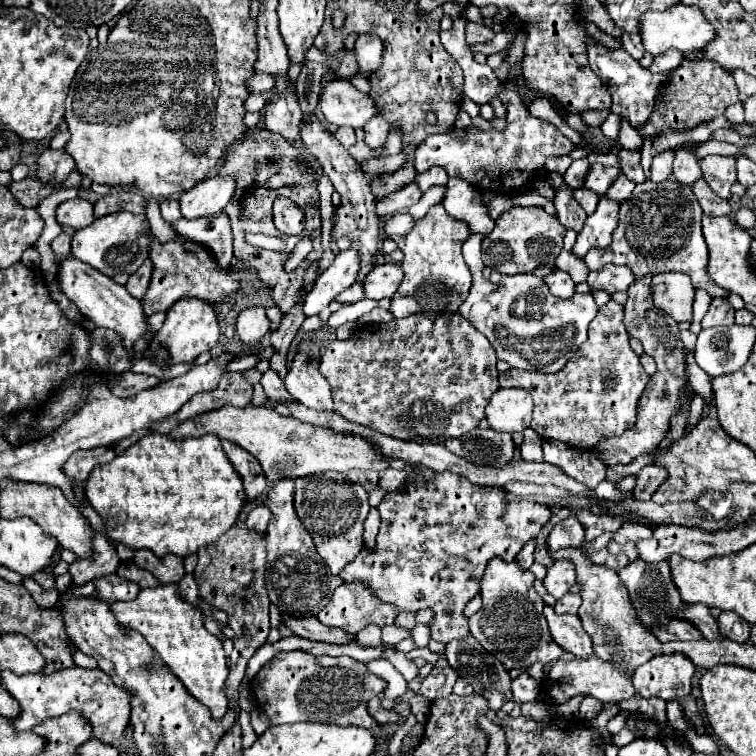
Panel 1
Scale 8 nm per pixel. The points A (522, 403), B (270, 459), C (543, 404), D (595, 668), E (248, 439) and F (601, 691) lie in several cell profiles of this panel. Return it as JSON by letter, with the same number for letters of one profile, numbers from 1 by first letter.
{"A":1,"B":2,"C":3,"D":4,"E":2,"F":4}

